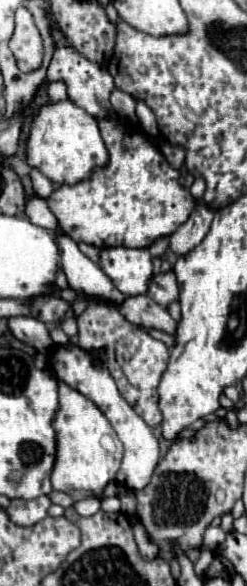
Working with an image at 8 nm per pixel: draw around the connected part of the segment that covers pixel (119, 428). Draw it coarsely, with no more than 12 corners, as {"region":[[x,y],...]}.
{"region":[[58,346],[52,370],[106,414],[124,444],[116,482],[142,490],[160,460],[152,428],[94,354]]}

